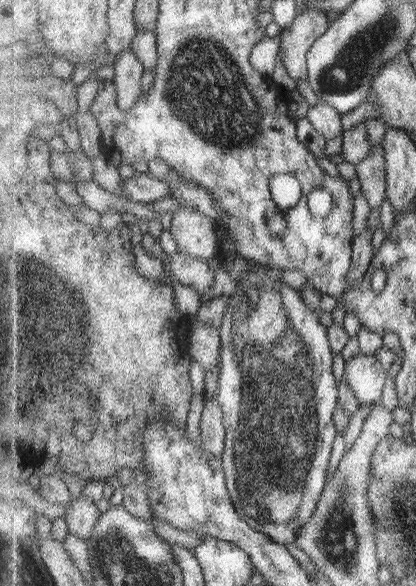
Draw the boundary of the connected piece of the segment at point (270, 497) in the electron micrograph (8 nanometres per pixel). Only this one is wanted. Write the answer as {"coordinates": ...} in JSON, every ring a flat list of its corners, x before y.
{"coordinates":[[251,263,251,271,246,278,237,283,237,289,230,297,230,305,227,309,221,330,221,374,219,381,219,392,217,401,224,410,224,423,227,431,225,441,225,452,222,455,226,480,229,485,230,494,233,497,234,506,242,520,246,521,254,530,270,537,276,544,296,543,298,532,306,523,313,519,317,511,318,503,322,499,327,480,329,479,329,468,333,455,333,443,339,432,335,426,333,415,338,406,339,382,332,373,335,351,332,349,328,337,328,327,324,327,318,320,318,309,311,311,310,307,302,300,298,290,283,284,280,280,272,278,275,270,259,263]]}

